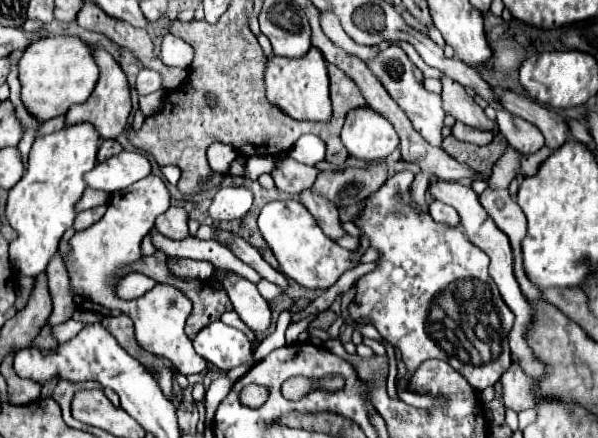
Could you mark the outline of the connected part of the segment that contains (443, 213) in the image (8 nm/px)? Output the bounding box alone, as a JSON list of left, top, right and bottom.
[428,200,460,226]

